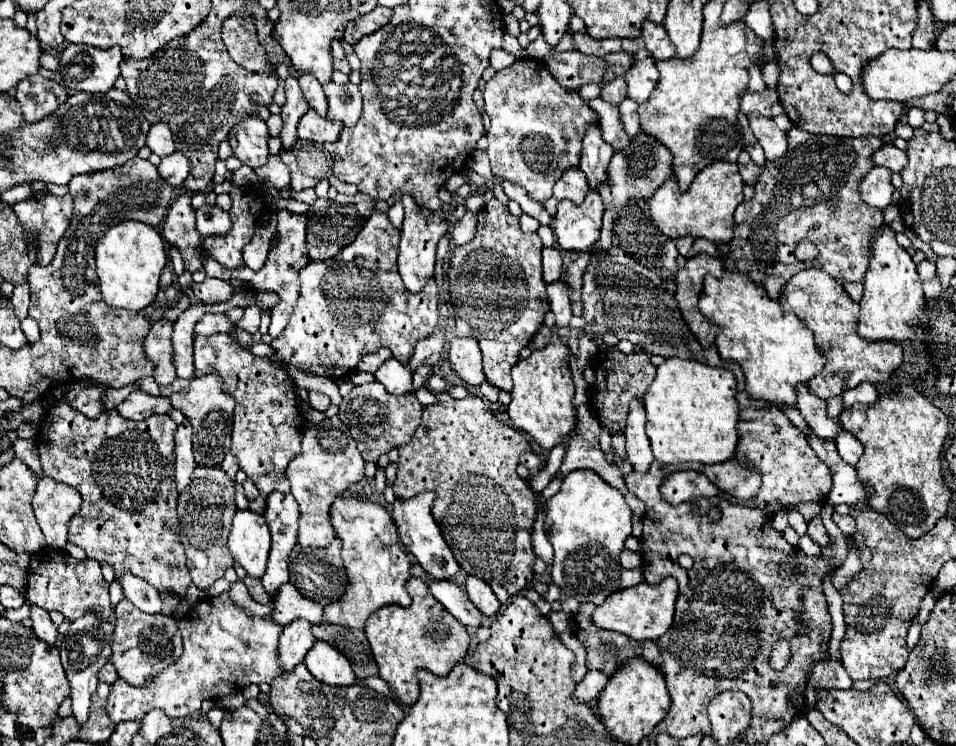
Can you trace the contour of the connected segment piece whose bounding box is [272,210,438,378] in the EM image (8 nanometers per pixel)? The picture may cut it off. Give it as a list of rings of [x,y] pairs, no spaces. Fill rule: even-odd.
[[[374,210],[350,246],[346,246],[330,260],[308,262],[300,270],[300,298],[294,308],[294,314],[290,316],[290,322],[282,330],[282,334],[276,340],[272,340],[272,346],[276,350],[274,362],[288,362],[312,374],[326,374],[330,378],[334,376],[340,378],[350,374],[364,354],[386,346],[392,350],[398,362],[406,364],[418,340],[430,336],[436,330],[438,288],[434,280],[426,282],[420,294],[410,294],[406,286],[402,286],[402,278],[396,268],[398,238],[400,230],[390,224],[386,214]]]

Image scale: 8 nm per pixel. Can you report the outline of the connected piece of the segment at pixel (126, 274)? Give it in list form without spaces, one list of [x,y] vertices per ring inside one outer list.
[[[120,222],[112,226],[96,244],[96,272],[104,302],[112,308],[144,310],[158,294],[158,280],[168,264],[168,252],[162,236],[144,222]]]

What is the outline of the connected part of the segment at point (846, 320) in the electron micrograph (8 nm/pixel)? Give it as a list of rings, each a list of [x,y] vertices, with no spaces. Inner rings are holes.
[[[810,268],[794,274],[782,288],[778,304],[784,312],[792,312],[800,322],[814,332],[816,346],[822,350],[826,364],[818,376],[808,382],[808,388],[822,400],[842,394],[848,388],[856,388],[860,382],[884,382],[902,364],[902,346],[896,342],[866,342],[856,332],[858,310],[856,302],[846,290],[834,282],[826,272]]]

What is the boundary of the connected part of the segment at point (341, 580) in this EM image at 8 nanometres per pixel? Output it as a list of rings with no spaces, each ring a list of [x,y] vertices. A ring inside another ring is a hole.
[[[336,538],[328,548],[306,548],[306,552],[302,552],[300,546],[294,546],[290,556],[290,582],[300,590],[302,596],[320,602],[322,606],[338,602],[338,598],[344,594],[348,586],[348,576],[340,558],[340,550],[342,550],[340,538]],[[302,564],[312,564],[312,568],[302,568]]]

